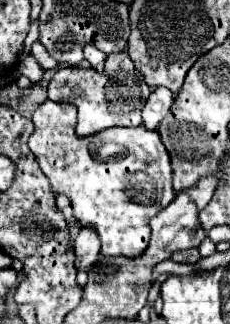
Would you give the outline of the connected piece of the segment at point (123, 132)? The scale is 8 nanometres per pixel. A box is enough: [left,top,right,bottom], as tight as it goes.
[29,101,175,257]

